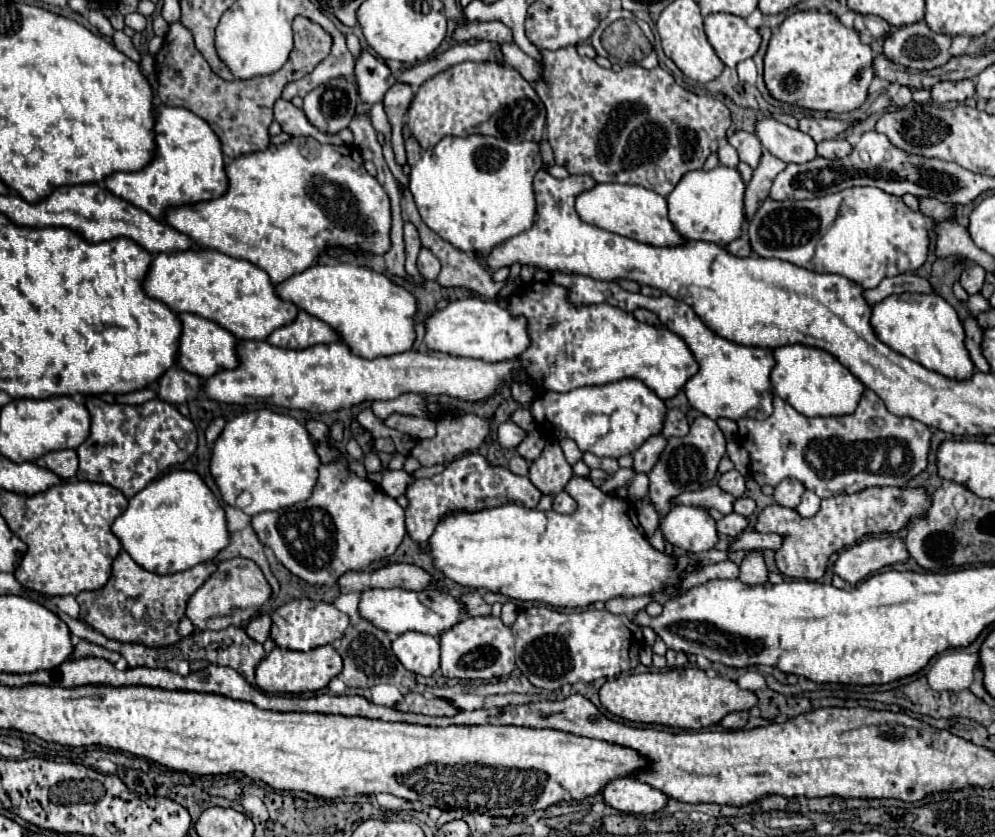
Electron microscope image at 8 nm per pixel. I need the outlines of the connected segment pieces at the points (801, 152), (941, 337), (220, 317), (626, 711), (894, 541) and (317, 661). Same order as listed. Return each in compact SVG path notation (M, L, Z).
M772 116L756 120L756 136L762 142L764 150L784 160L786 164L790 162L802 164L816 158L816 142L808 134L794 130L774 120Z
M894 294L872 308L870 324L876 336L892 350L934 370L946 378L962 380L974 374L974 362L966 350L964 326L956 310L938 294Z
M210 248L158 254L146 274L144 290L170 310L208 318L240 340L266 340L276 328L292 324L298 316L298 306L278 296L270 276L262 268Z
M688 666L674 668L666 672L646 672L646 674L624 674L608 680L600 688L600 704L630 722L642 724L662 724L680 730L704 730L718 724L730 712L742 712L756 706L758 698L750 690L738 688L736 682L714 676L710 678L704 670Z
M880 536L880 538L866 538L856 546L840 552L834 572L850 584L858 584L866 576L882 570L884 566L904 564L908 562L910 554L906 544L898 536Z
M318 646L310 652L296 652L274 648L256 668L256 684L270 694L302 694L316 692L328 686L328 682L342 672L342 658L332 646Z

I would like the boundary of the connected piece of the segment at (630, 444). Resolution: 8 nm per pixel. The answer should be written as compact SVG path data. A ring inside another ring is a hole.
M628 378L604 386L584 386L564 394L544 392L534 400L530 412L546 438L570 438L582 452L592 452L600 458L620 458L632 454L650 436L662 432L666 404L644 382Z

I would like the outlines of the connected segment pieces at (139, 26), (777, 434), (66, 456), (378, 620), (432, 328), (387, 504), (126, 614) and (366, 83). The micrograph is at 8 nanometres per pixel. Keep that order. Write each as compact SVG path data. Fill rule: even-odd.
M134 12L134 14L128 14L124 18L124 23L126 26L130 26L132 30L135 32L142 32L147 25L147 19L142 16L142 14L138 14L138 12Z
M864 390L864 396L858 404L858 410L850 416L840 418L808 418L796 412L786 400L774 396L774 412L766 420L742 418L738 420L738 436L744 450L750 454L750 474L752 478L764 486L778 486L784 478L796 478L804 482L806 490L812 490L818 498L832 498L838 494L854 494L870 486L898 486L904 488L914 476L928 468L928 454L930 454L930 440L932 430L914 420L914 418L900 418L886 410L884 402L872 390ZM870 418L884 420L884 426L872 430L868 426Z
M58 450L38 458L36 464L58 474L62 480L70 480L76 476L76 470L78 470L78 454L76 450Z
M372 588L364 590L360 598L358 612L362 618L370 620L380 630L392 634L404 634L410 630L424 632L430 636L440 636L442 630L450 630L466 616L466 606L458 602L448 590L442 588L426 588L426 590L406 590L406 588Z
M462 298L450 302L444 310L426 320L424 342L436 352L478 358L484 362L500 362L520 356L522 350L530 346L530 336L526 334L526 318L514 318L496 300Z
M344 462L320 466L320 476L316 482L316 488L312 496L306 502L298 502L290 508L282 508L276 512L262 512L252 516L252 528L258 536L258 540L272 548L276 558L300 580L308 584L326 584L334 586L338 584L338 578L350 570L368 570L372 564L382 562L390 558L398 546L402 544L402 538L406 536L404 528L404 508L398 506L394 498L390 498L380 486L372 484L366 478L356 476L348 470Z
M122 550L112 564L112 578L108 584L94 592L80 592L76 600L82 608L84 622L96 632L104 634L108 640L122 644L144 644L148 648L174 646L182 640L178 634L178 624L186 614L190 596L210 578L214 570L216 562L204 562L178 574L160 576L138 566L130 554Z
M362 50L356 60L356 84L360 88L360 100L370 102L372 106L382 102L386 90L396 84L396 78L384 60L372 56L368 50Z

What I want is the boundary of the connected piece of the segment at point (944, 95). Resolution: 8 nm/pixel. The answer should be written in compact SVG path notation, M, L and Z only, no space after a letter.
M962 80L962 82L938 82L932 86L932 100L938 104L946 102L964 102L974 96L976 84L974 80Z

